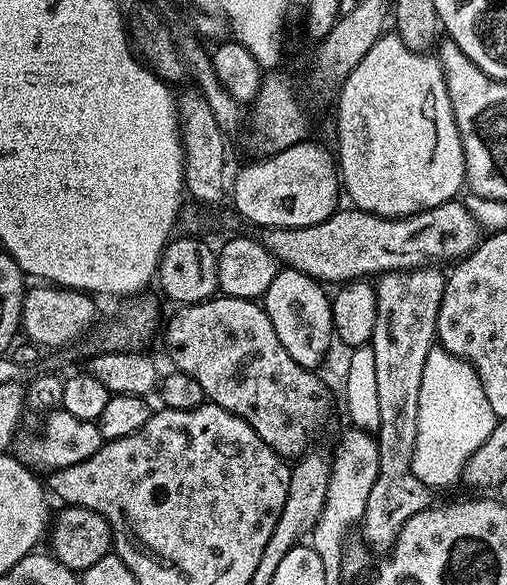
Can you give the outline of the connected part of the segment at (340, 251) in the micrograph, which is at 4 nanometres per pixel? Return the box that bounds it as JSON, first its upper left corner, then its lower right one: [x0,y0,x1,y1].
[262,199,482,283]

